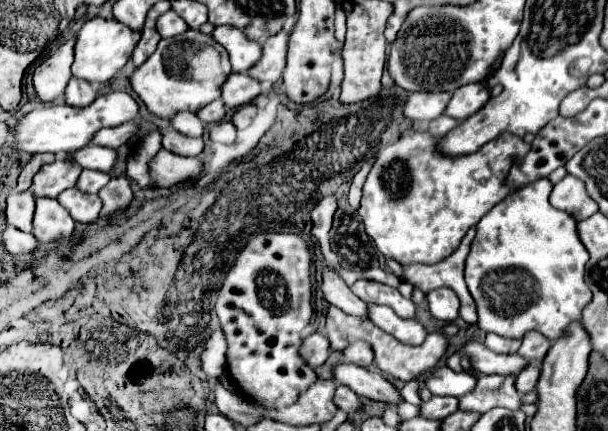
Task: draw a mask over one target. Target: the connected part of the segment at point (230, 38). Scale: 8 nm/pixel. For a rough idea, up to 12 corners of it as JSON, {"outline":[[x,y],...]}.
{"outline":[[219,25],[211,35],[229,53],[231,69],[245,73],[261,45],[243,31]]}

